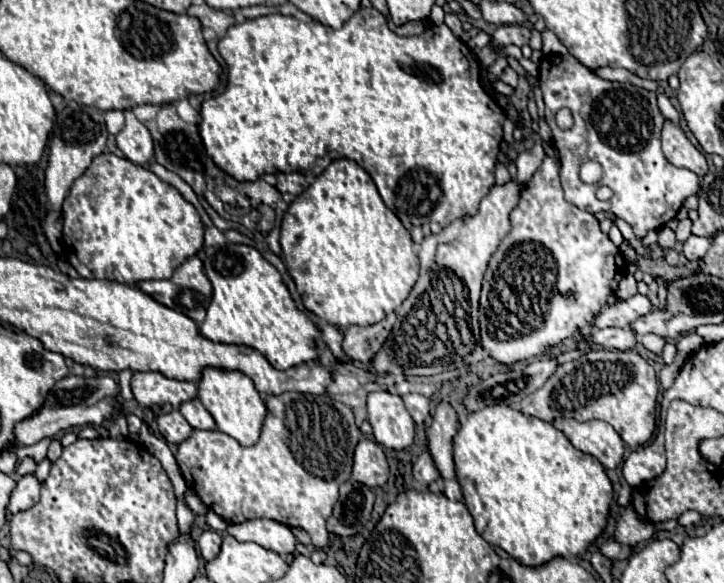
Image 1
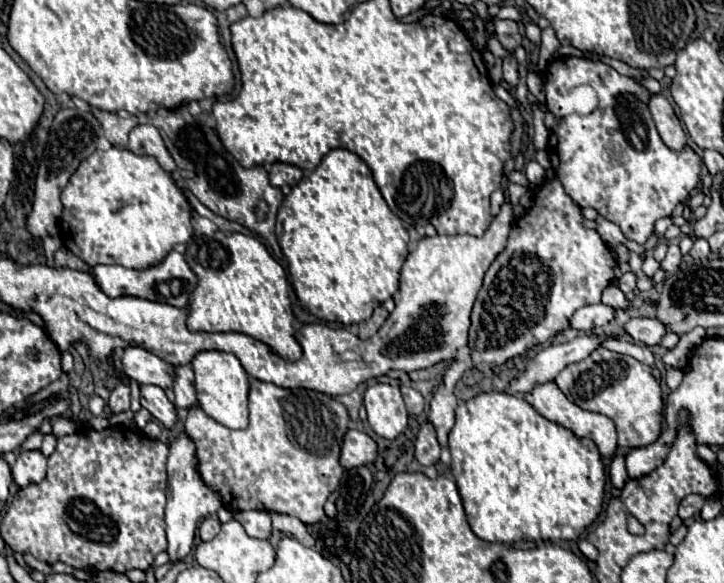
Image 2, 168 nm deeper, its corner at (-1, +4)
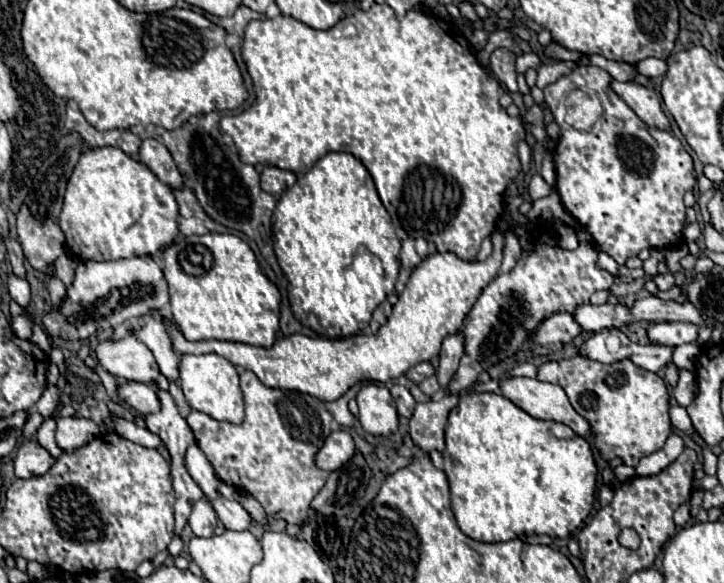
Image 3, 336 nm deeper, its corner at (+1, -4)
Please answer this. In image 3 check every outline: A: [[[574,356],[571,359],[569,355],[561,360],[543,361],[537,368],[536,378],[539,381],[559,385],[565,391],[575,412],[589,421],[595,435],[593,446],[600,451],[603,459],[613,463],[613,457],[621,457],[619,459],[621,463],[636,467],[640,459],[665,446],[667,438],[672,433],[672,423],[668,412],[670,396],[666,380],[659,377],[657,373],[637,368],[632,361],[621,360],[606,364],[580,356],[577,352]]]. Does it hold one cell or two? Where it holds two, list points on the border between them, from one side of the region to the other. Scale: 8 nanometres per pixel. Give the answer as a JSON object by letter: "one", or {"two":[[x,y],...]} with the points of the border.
{"A":"one"}

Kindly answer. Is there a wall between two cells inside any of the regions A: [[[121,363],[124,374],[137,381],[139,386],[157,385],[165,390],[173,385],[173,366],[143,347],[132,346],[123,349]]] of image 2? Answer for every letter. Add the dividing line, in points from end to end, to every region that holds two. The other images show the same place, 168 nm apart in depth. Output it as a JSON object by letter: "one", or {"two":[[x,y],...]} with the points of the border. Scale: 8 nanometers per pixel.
{"A":"one"}

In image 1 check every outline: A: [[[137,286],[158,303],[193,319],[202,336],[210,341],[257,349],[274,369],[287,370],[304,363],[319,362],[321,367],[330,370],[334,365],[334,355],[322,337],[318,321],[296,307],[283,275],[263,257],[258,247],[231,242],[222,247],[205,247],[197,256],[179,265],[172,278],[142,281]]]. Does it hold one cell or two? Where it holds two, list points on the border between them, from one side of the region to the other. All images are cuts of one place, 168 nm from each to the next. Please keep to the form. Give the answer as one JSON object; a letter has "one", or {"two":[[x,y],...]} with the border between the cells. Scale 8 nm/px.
{"A":{"two":[[198,255],[212,288],[210,301],[205,309],[205,317],[200,325]]}}

